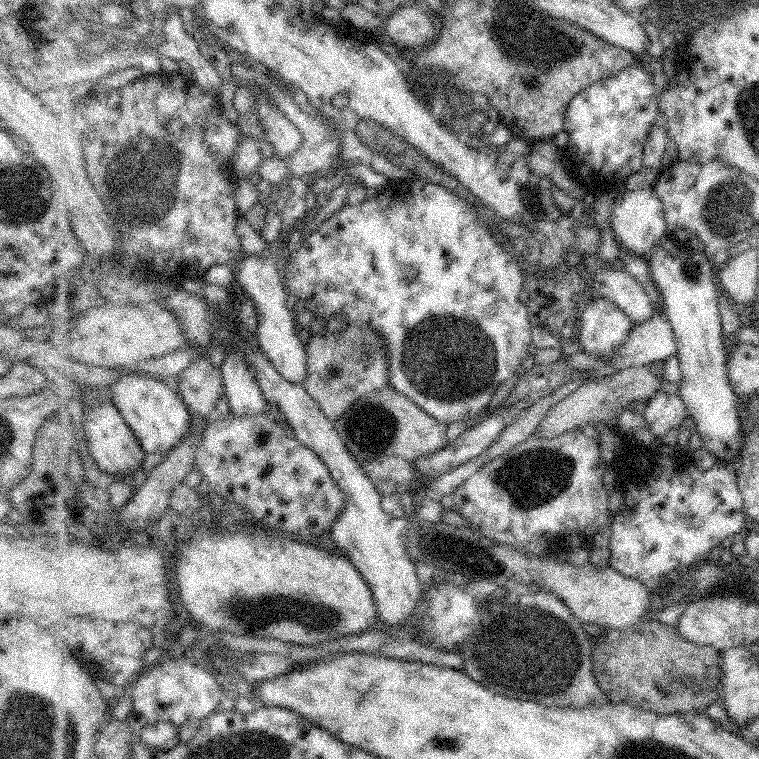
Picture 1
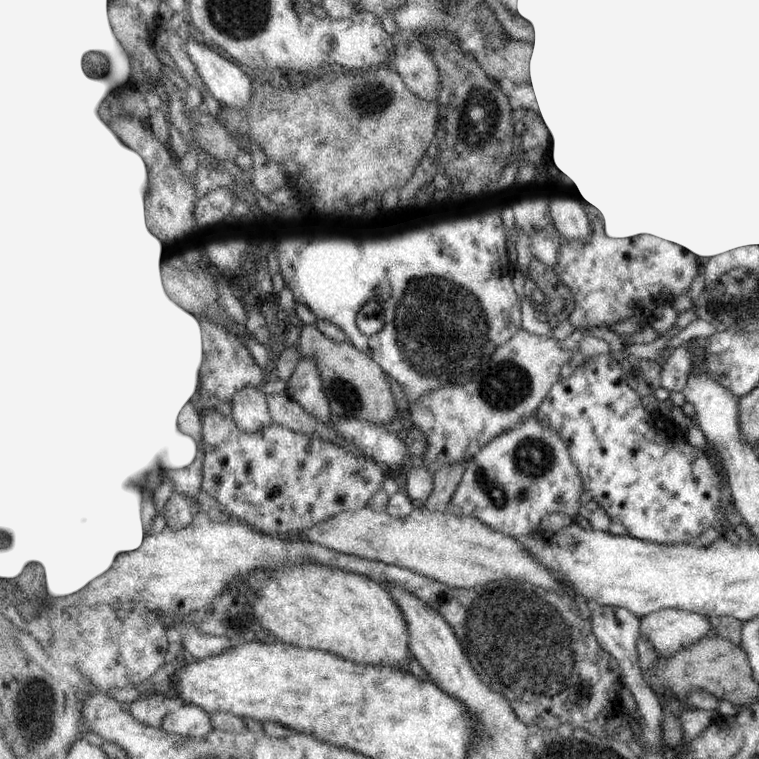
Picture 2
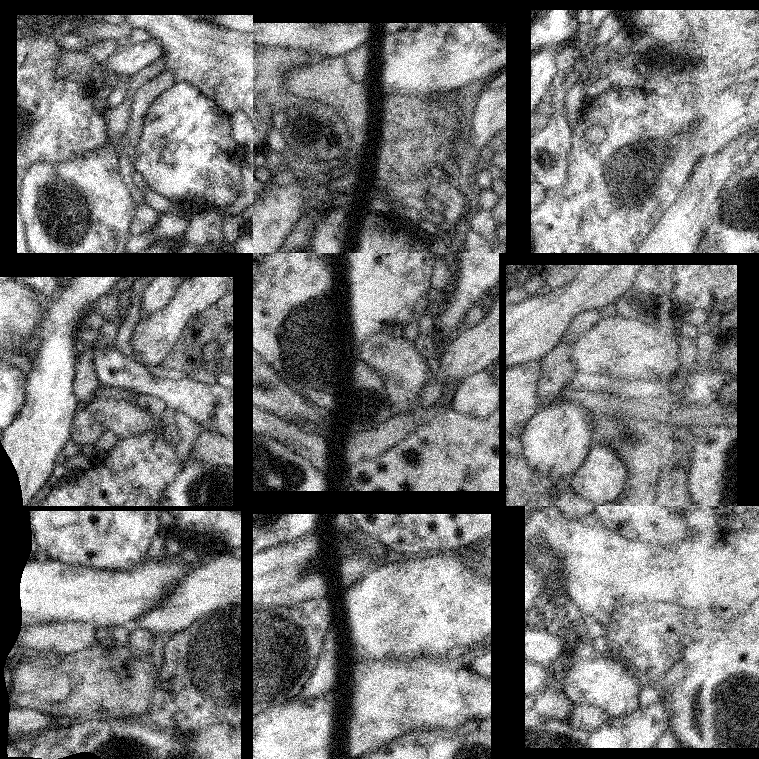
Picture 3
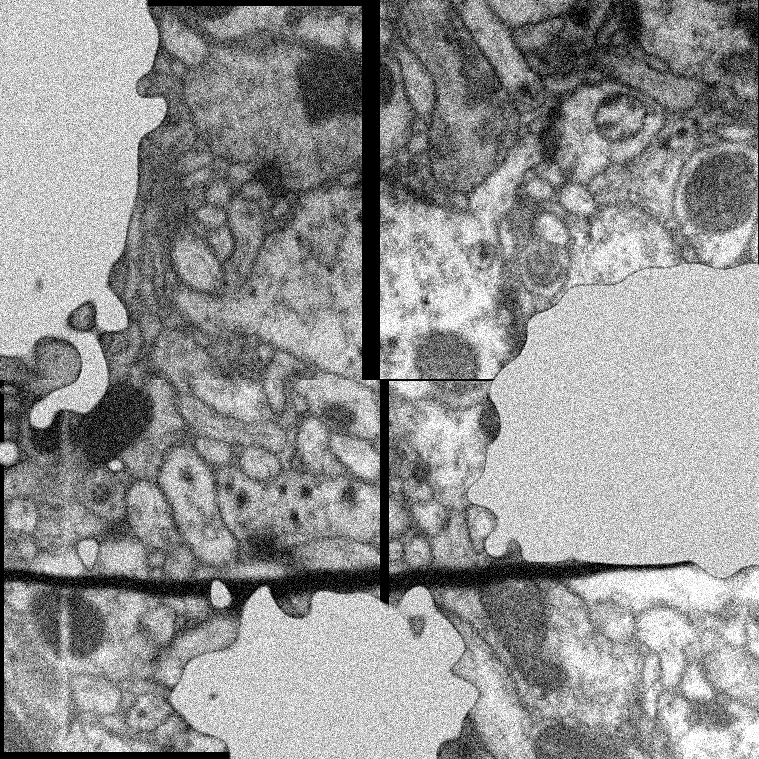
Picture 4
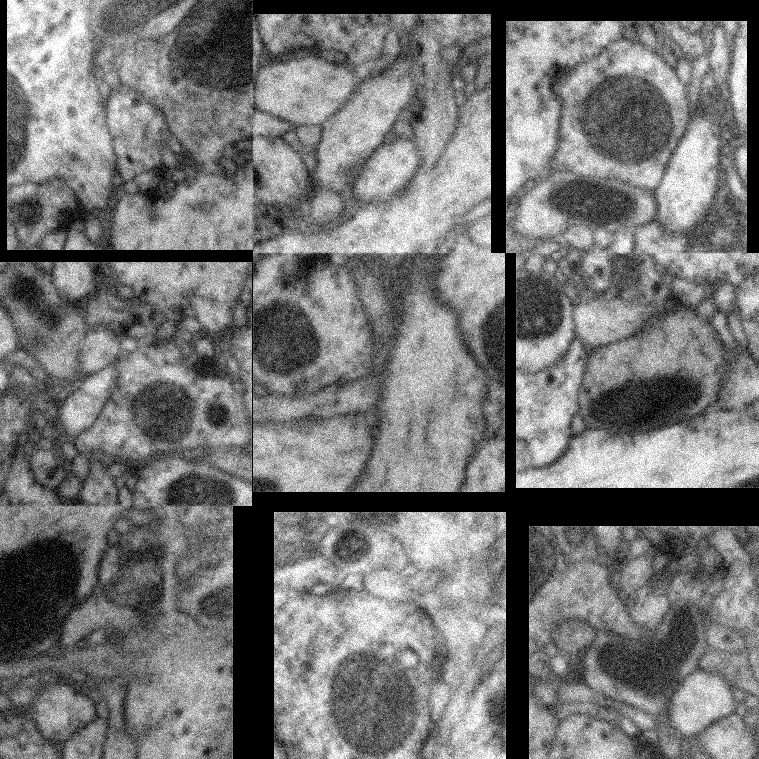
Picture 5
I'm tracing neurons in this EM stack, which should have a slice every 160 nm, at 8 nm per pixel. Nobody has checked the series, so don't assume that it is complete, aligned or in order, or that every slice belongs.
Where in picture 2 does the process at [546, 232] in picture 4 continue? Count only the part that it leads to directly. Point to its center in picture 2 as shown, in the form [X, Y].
[569, 216]

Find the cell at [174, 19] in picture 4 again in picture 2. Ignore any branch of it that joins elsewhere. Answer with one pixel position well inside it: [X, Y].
[228, 83]

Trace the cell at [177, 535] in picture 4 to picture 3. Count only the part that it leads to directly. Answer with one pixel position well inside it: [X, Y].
[600, 480]

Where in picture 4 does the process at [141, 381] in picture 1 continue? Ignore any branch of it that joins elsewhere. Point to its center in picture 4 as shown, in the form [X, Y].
[189, 483]

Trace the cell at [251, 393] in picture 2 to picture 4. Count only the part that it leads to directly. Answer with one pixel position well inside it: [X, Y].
[259, 464]

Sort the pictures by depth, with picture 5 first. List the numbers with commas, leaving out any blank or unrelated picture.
5, 1, 3, 2, 4

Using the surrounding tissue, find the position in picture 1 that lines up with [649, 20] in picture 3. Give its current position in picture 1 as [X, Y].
[119, 11]

